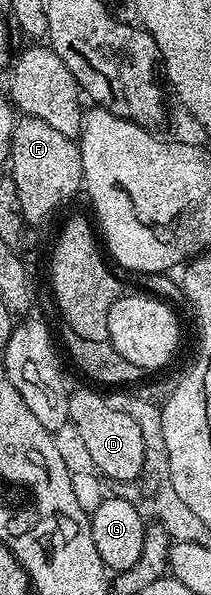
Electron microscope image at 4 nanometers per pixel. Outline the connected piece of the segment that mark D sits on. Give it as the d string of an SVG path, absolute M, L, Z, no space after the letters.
M91 386L79 388L69 395L68 421L77 426L85 447L95 463L95 471L100 477L108 481L138 480L145 472L145 438L141 426L129 418L129 414L122 412L114 403L111 404L103 396L98 396L96 389Z

